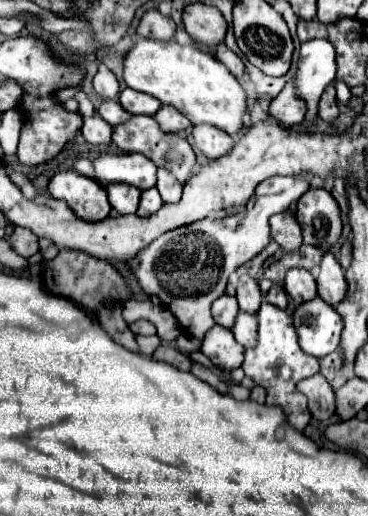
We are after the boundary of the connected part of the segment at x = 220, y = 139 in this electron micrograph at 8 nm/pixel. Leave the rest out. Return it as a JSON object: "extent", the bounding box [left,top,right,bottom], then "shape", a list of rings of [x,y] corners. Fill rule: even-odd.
{"extent":[192,125,234,159],"shape":[[[194,125],[192,141],[194,147],[200,149],[208,159],[218,159],[230,151],[234,137],[212,125]]]}

